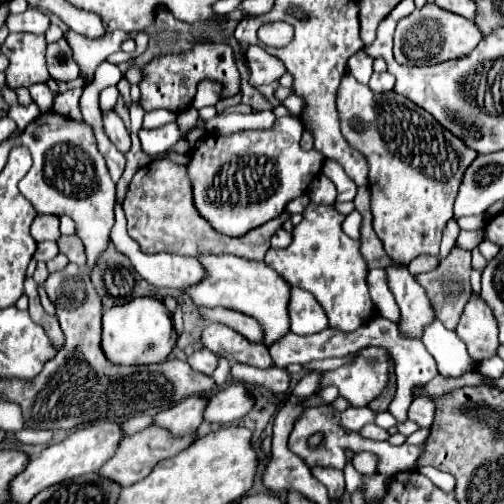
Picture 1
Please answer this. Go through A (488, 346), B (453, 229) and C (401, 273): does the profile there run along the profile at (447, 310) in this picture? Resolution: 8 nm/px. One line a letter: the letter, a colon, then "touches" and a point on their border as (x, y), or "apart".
A: touches (462, 312)
B: touches (448, 253)
C: touches (426, 294)

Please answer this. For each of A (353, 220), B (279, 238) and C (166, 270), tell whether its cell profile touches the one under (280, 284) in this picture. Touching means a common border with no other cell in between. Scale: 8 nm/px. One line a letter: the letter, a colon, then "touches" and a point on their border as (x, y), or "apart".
A: apart
B: apart
C: touches (202, 279)

